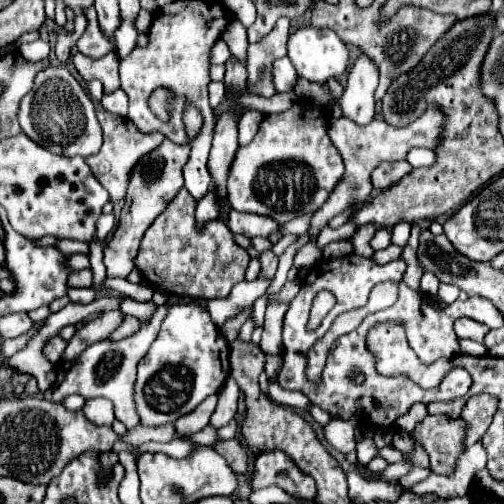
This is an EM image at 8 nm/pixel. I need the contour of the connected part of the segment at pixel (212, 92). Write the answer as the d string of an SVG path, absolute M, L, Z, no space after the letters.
M211 82L208 86L209 101L212 108L216 108L225 96L225 85L223 82Z

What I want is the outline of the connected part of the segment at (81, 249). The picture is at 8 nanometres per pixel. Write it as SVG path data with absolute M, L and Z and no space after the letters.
M60 239L58 243L56 243L56 249L60 251L60 253L64 253L64 255L72 255L72 253L90 253L90 249L88 249L88 245L82 245L80 241L66 241L66 239Z

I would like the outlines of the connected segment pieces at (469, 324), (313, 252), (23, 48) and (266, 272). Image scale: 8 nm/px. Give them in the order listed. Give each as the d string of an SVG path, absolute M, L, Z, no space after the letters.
M462 317L462 319L458 319L458 321L454 323L454 331L456 331L458 337L474 339L474 341L478 341L478 343L482 343L484 335L488 333L486 325L478 323L478 321L470 321L470 319L466 319L466 317Z
M308 243L304 245L296 257L294 257L294 265L296 267L312 267L314 263L318 263L322 259L322 249L316 243Z
M36 39L32 43L22 43L20 45L20 53L22 53L22 57L26 57L30 61L42 61L44 57L48 57L50 45L44 39Z
M268 249L268 251L260 253L258 259L260 259L260 263L262 263L262 271L260 271L260 275L264 275L264 277L274 277L276 267L278 267L278 257L274 255L274 251Z

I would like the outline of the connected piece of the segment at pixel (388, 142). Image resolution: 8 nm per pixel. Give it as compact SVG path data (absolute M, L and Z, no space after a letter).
M428 107L428 111L416 119L412 125L408 127L390 127L384 121L374 119L368 125L358 126L353 121L340 117L333 119L328 127L328 135L338 149L345 165L344 179L337 184L334 191L330 193L330 197L326 199L326 203L322 205L322 209L318 209L318 213L312 219L312 227L310 227L310 235L318 235L320 227L326 225L326 221L330 221L334 215L338 215L346 205L354 205L354 203L366 203L368 195L372 191L371 173L374 167L380 161L398 161L404 159L406 153L414 147L428 147L434 149L438 145L438 137L442 131L442 123L444 117L438 111L438 107Z

